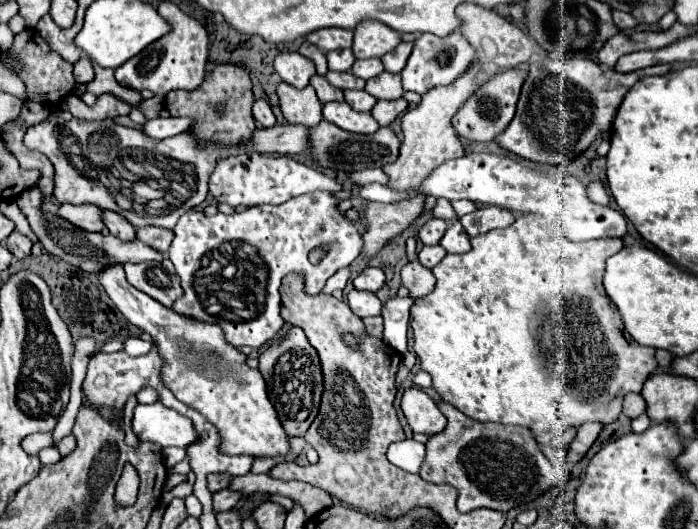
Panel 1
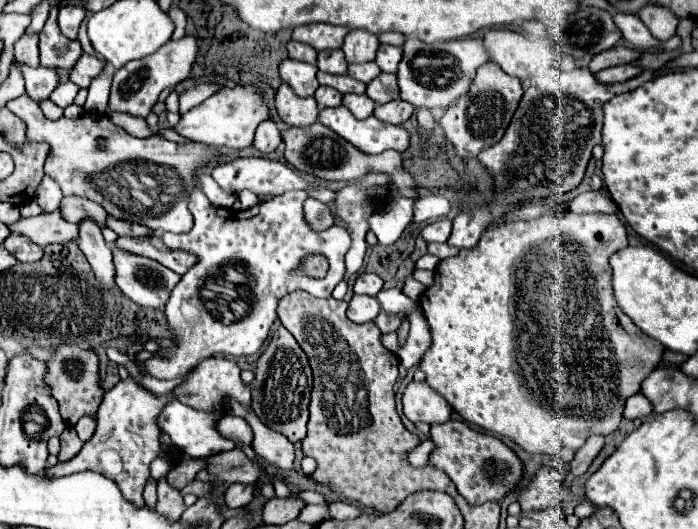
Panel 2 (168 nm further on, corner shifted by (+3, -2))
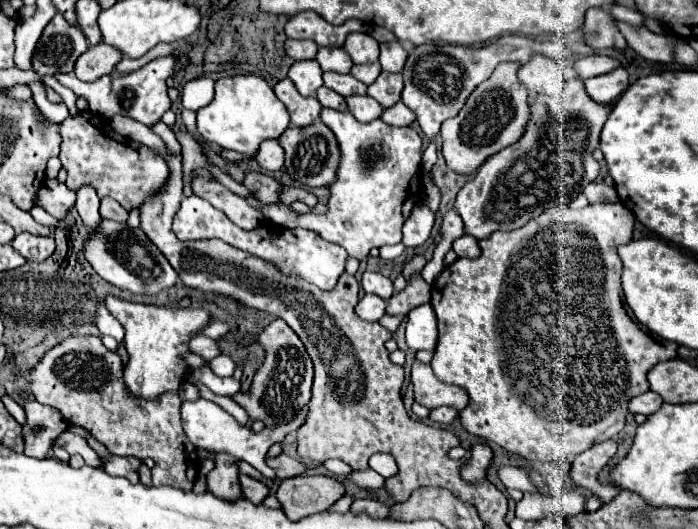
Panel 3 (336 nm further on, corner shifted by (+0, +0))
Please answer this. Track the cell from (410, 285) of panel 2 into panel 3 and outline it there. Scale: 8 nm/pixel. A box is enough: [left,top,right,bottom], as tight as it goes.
[404,254,426,280]

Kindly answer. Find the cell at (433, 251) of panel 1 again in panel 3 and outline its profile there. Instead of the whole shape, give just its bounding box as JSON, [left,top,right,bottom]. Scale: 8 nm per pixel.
[452,234,480,258]

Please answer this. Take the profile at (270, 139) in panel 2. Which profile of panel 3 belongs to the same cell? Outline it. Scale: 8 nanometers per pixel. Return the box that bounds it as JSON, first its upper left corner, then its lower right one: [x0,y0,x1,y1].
[256,140,284,172]

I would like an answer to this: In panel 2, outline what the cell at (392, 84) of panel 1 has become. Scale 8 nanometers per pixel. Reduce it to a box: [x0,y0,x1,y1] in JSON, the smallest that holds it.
[365,72,399,104]

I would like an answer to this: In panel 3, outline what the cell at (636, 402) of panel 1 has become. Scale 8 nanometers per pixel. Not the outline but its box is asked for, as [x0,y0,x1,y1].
[630,390,664,416]

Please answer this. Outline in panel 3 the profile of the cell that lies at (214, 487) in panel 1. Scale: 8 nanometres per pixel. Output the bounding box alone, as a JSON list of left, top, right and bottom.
[268,454,308,480]

